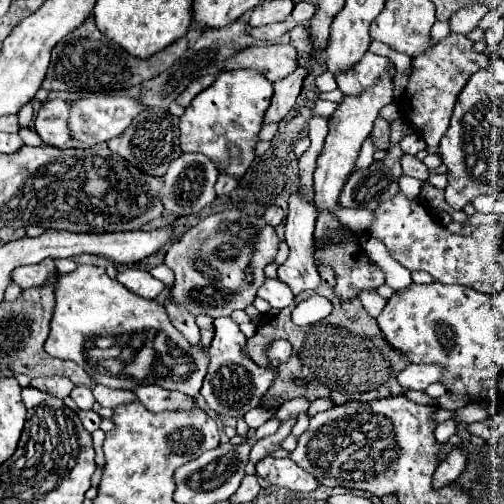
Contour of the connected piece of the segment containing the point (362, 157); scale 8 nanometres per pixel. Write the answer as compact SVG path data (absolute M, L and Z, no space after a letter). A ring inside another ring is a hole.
M368 137L362 145L358 160L356 160L356 164L354 165L354 170L352 170L352 172L355 172L356 170L360 170L362 168L368 168L368 166L370 166L374 161L373 155L375 150L376 149L373 145L371 137Z

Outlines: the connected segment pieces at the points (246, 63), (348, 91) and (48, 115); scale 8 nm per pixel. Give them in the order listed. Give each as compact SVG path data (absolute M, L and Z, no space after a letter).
M272 44L272 46L250 46L236 56L232 56L224 70L234 68L252 68L264 74L270 82L286 78L292 70L298 68L296 48L290 44Z
M370 52L370 54L364 54L364 58L352 70L338 74L336 82L346 96L356 96L368 90L370 86L374 86L386 70L392 70L392 60Z
M46 100L34 118L34 130L44 144L68 146L72 134L68 130L68 110L72 108L66 100Z

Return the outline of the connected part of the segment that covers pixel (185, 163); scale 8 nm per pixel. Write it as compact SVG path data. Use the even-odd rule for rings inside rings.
M204 154L178 156L168 168L164 176L164 188L160 192L160 198L164 202L164 216L170 212L178 212L180 216L200 212L204 206L208 206L216 198L216 192L214 192L216 178L218 178L216 164L210 158L204 158Z

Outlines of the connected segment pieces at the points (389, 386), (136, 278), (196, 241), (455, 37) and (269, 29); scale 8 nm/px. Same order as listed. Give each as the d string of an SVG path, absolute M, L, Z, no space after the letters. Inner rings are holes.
M320 266L318 272L322 276L322 286L310 294L320 294L334 304L334 312L330 316L326 316L324 320L312 326L296 326L290 314L300 301L310 296L302 292L295 297L291 306L280 310L278 316L260 324L256 334L246 342L246 354L258 366L268 366L264 348L272 340L286 338L292 344L292 356L288 364L278 368L276 382L272 382L272 386L268 388L268 394L264 394L260 406L264 406L270 400L284 404L292 398L306 398L308 402L314 402L318 398L328 398L332 400L332 404L346 404L352 400L370 402L370 400L402 394L404 388L396 382L396 374L400 374L400 370L404 370L404 366L410 364L408 358L404 358L398 350L394 350L394 346L388 346L388 342L384 342L382 330L378 328L376 320L366 312L364 306L360 306L358 296L352 302L340 302L340 298L336 298L336 274L332 274L332 268ZM294 378L302 378L306 386L294 386L292 384Z
M132 268L132 270L124 270L116 276L116 280L126 286L130 292L134 292L136 296L140 298L156 298L162 290L164 290L164 284L156 278L150 276L150 272L146 270L138 270L138 268Z
M224 210L220 214L210 214L208 218L200 220L196 226L186 230L178 240L172 242L170 250L166 252L164 264L176 274L176 280L170 288L170 300L178 308L188 308L190 314L208 314L212 318L230 316L234 310L244 310L248 304L254 302L258 288L264 284L264 268L276 256L280 246L280 238L268 222L262 218L244 214L240 210Z
M450 32L432 50L428 50L426 54L412 60L414 70L412 70L412 76L406 86L406 94L404 94L406 118L408 118L410 126L414 128L414 132L418 132L422 136L422 140L426 142L428 154L438 152L438 142L450 126L456 98L462 92L462 88L466 86L468 78L474 72L478 72L480 68L486 68L490 64L488 56L482 52L474 52L472 46L474 46L474 42L468 36Z
M284 20L284 22L276 22L270 26L260 26L260 28L248 28L248 34L256 40L274 40L278 36L282 36L284 32L292 30L296 26L296 22L292 20Z

